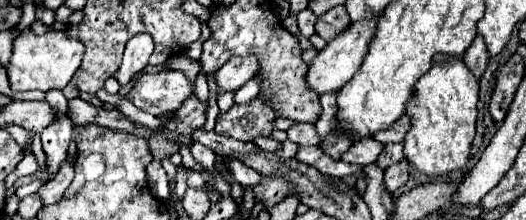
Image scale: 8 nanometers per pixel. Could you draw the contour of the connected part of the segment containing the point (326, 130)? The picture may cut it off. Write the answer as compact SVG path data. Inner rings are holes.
M337 93L321 95L321 105L323 105L323 113L315 123L317 133L323 139L321 149L333 159L339 159L351 147L353 141L349 137L349 131L345 131L337 121Z

